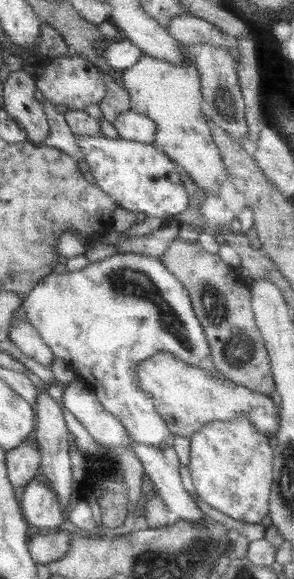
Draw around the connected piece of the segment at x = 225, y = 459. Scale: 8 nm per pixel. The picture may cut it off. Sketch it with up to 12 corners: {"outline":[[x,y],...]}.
{"outline":[[244,416],[194,433],[197,495],[233,520],[269,512],[273,450]]}

